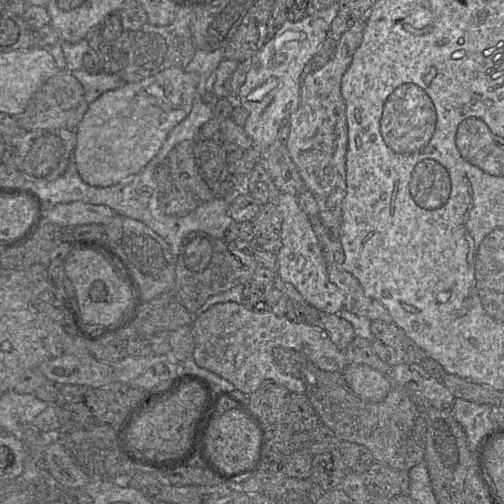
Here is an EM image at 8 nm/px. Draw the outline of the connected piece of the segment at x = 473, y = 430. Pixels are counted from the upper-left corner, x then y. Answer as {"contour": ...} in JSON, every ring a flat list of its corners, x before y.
{"contour":[[456,398,450,409,452,416,464,429,472,453,480,438,496,424,492,419,492,407]]}

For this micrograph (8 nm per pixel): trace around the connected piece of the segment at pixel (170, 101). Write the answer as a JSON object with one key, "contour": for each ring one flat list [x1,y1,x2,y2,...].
{"contour":[[172,67,139,82,104,92,89,107,76,128,73,162,82,180,107,187,134,177,160,151,171,130,191,111,197,77]]}

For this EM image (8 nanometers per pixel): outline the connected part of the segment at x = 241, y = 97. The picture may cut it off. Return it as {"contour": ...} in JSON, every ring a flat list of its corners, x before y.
{"contour":[[336,2,330,7,320,10,311,15,305,15,299,21,287,20,276,32,275,36,266,42,248,61,248,72,245,82,242,85,237,97,236,105,241,105,248,112,247,120,243,126,246,134,252,141,250,149,244,151,244,155,240,162,233,165,238,165,238,174,245,178,245,183,248,175,253,167,260,161,263,161,264,151,274,143,277,138,278,130,285,118,294,113,300,106,300,75,305,65,311,62,312,58,318,52,320,46,330,34,330,27,339,12,340,6]]}

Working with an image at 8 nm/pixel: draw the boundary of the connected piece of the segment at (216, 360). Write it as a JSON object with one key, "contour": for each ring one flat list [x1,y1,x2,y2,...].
{"contour":[[235,302,218,303,211,306,201,315,194,316,194,321,191,327,193,330,195,341,195,349,192,356,194,361,200,367,210,370,211,372,228,380,245,395,251,395,252,393,254,393,264,382,276,382,278,384,281,384,285,386,290,391,290,393,306,394,305,371,308,369,308,365,315,365,317,368,328,372,343,372,343,370,348,365,344,351,340,350,333,343,329,334,320,325,310,322,294,322,286,316,278,316,270,310,267,312,258,312,252,308,249,308,245,304,238,304]]}

